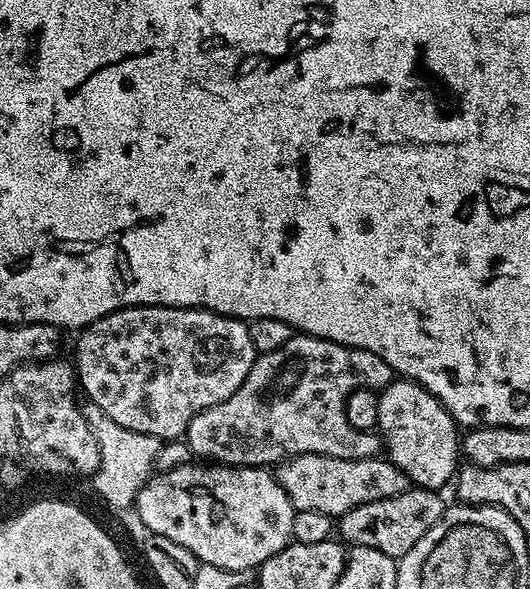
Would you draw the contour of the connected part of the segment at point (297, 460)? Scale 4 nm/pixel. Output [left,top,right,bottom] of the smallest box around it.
[273,455,409,517]

